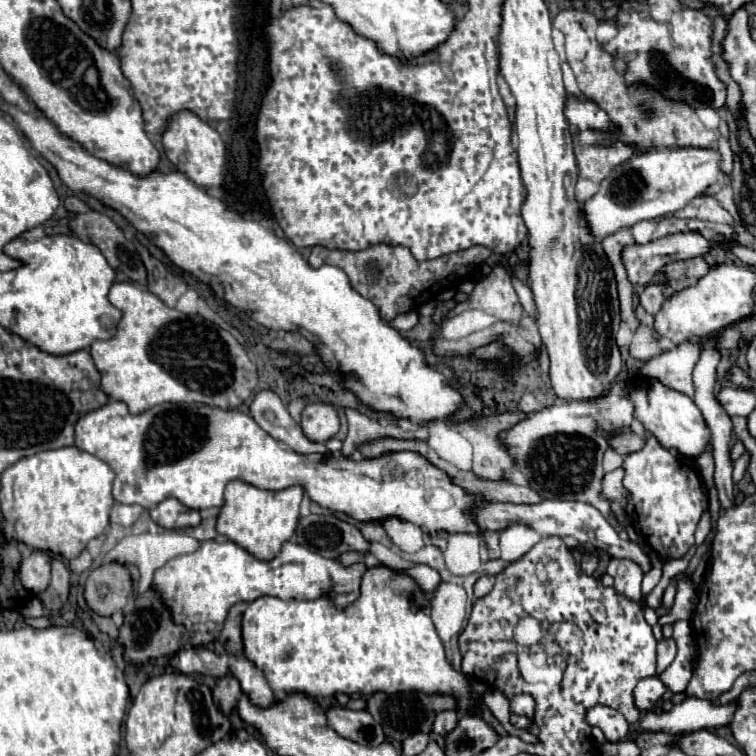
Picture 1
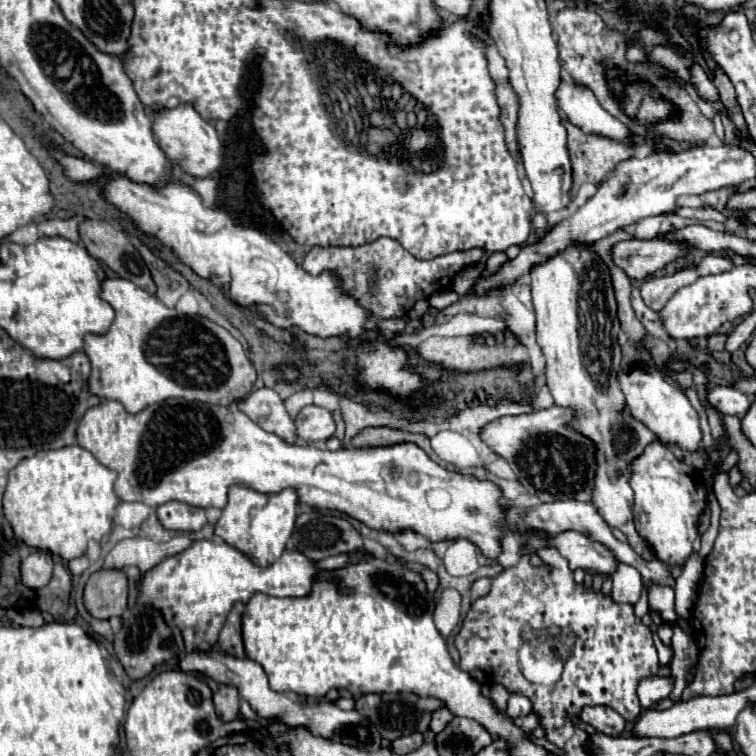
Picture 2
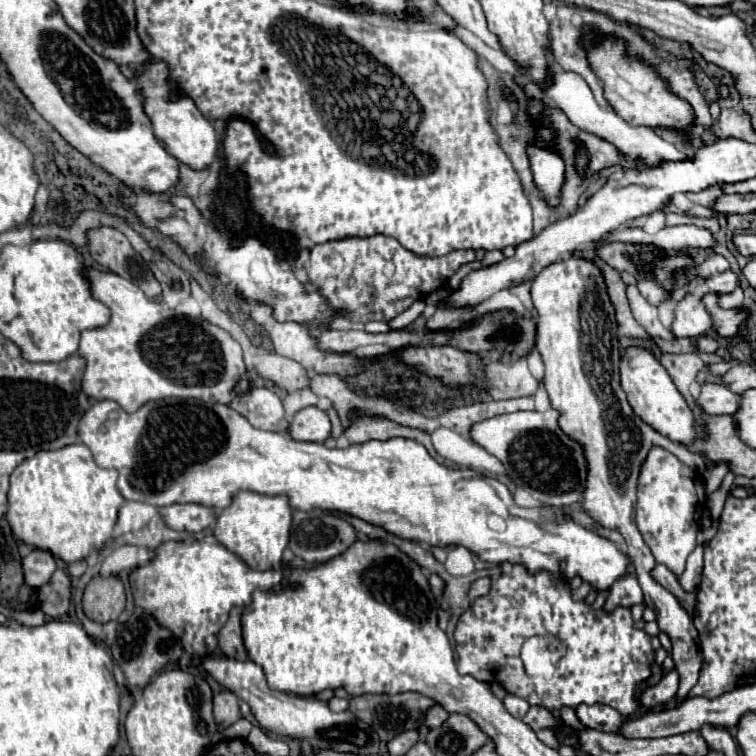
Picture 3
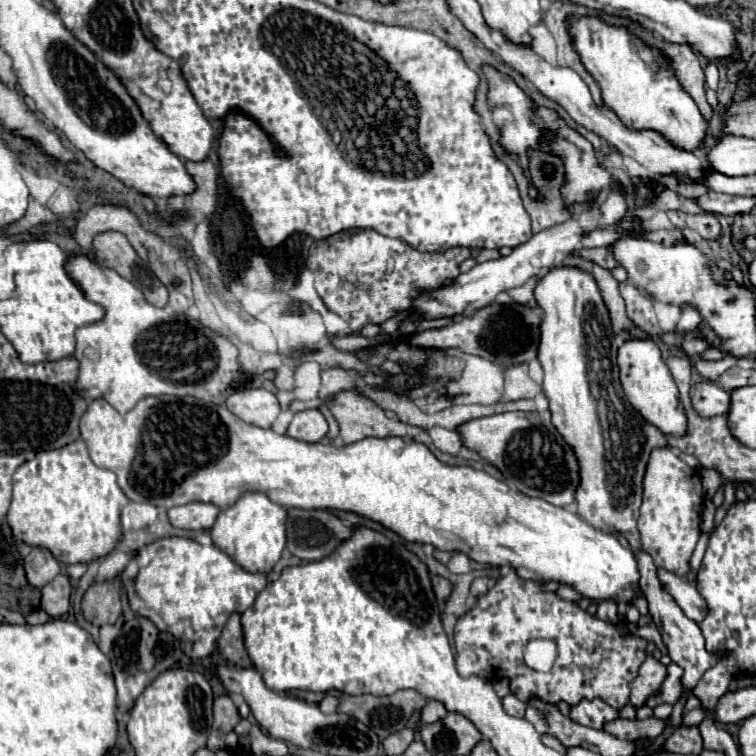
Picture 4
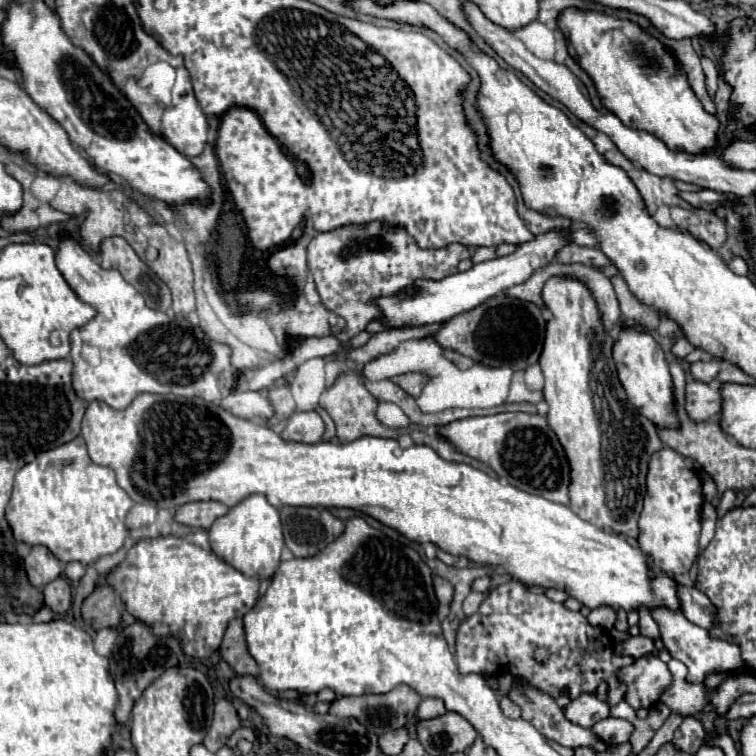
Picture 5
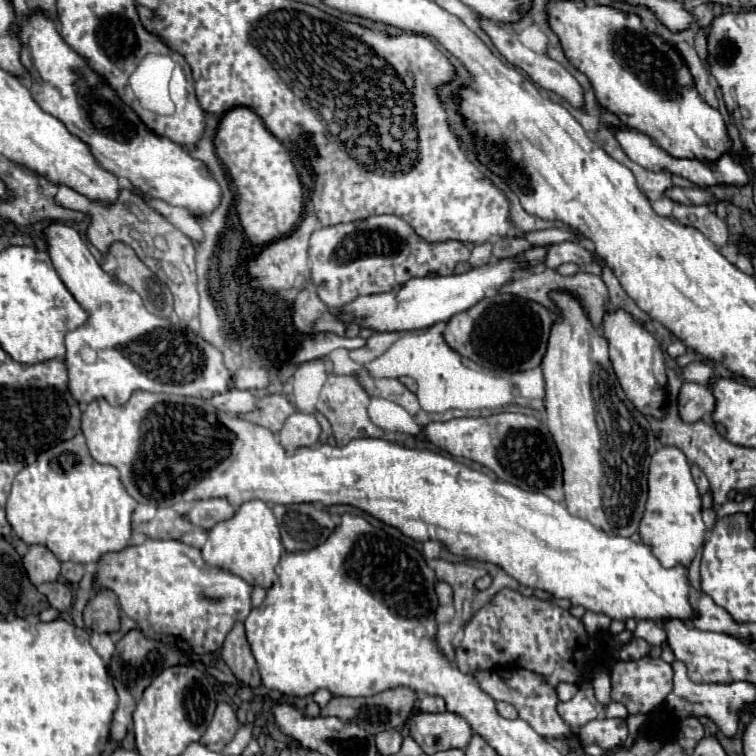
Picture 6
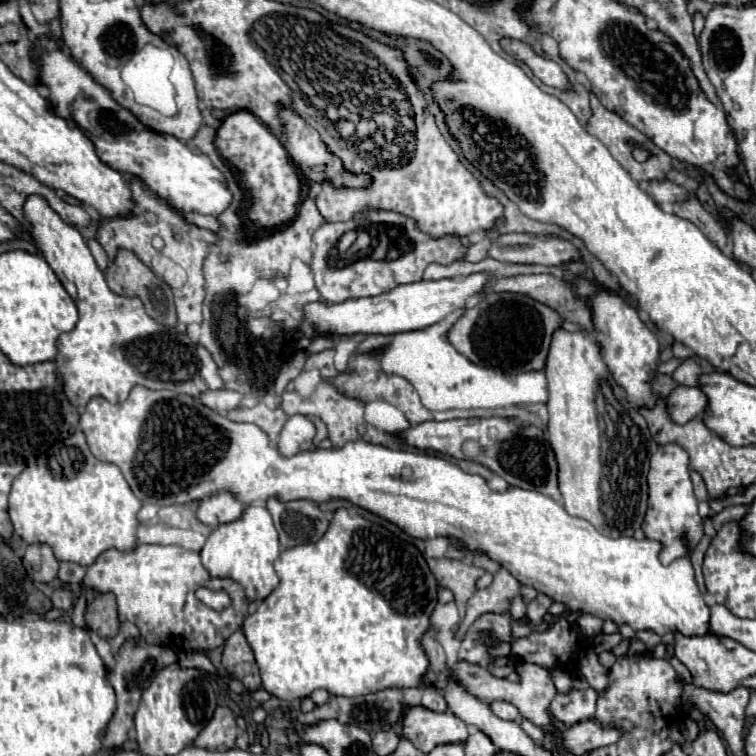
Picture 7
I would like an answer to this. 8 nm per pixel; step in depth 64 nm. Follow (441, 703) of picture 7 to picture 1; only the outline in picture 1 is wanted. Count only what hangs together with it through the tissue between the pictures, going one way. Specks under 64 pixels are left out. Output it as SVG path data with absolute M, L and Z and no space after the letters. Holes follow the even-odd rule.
M440 712L440 716L436 716L432 732L440 734L440 736L446 736L456 726L458 726L458 712Z

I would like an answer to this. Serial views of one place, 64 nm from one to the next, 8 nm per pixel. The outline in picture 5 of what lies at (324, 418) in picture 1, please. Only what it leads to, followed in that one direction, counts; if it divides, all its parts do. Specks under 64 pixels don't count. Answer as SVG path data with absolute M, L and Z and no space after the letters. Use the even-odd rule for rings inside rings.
M312 410L312 412L294 412L280 436L284 436L284 440L316 444L322 440L322 434L324 434L324 422L320 414Z

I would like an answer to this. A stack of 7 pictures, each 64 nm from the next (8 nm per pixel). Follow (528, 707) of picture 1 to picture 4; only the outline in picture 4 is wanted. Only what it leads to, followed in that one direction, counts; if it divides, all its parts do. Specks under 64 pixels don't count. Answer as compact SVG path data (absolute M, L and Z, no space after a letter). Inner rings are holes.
M508 694L502 698L502 704L504 704L504 710L514 716L514 718L522 718L524 712L526 712L526 702L518 700L514 694Z

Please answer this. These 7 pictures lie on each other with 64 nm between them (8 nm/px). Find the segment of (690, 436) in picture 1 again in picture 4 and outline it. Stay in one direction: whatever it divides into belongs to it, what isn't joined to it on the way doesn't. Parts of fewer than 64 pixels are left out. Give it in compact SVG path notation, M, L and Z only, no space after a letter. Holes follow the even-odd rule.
M652 340L624 342L618 350L618 368L620 368L620 382L626 400L634 406L636 412L642 414L646 422L656 426L666 436L684 436L688 432L688 418L678 388L660 356L660 348Z

